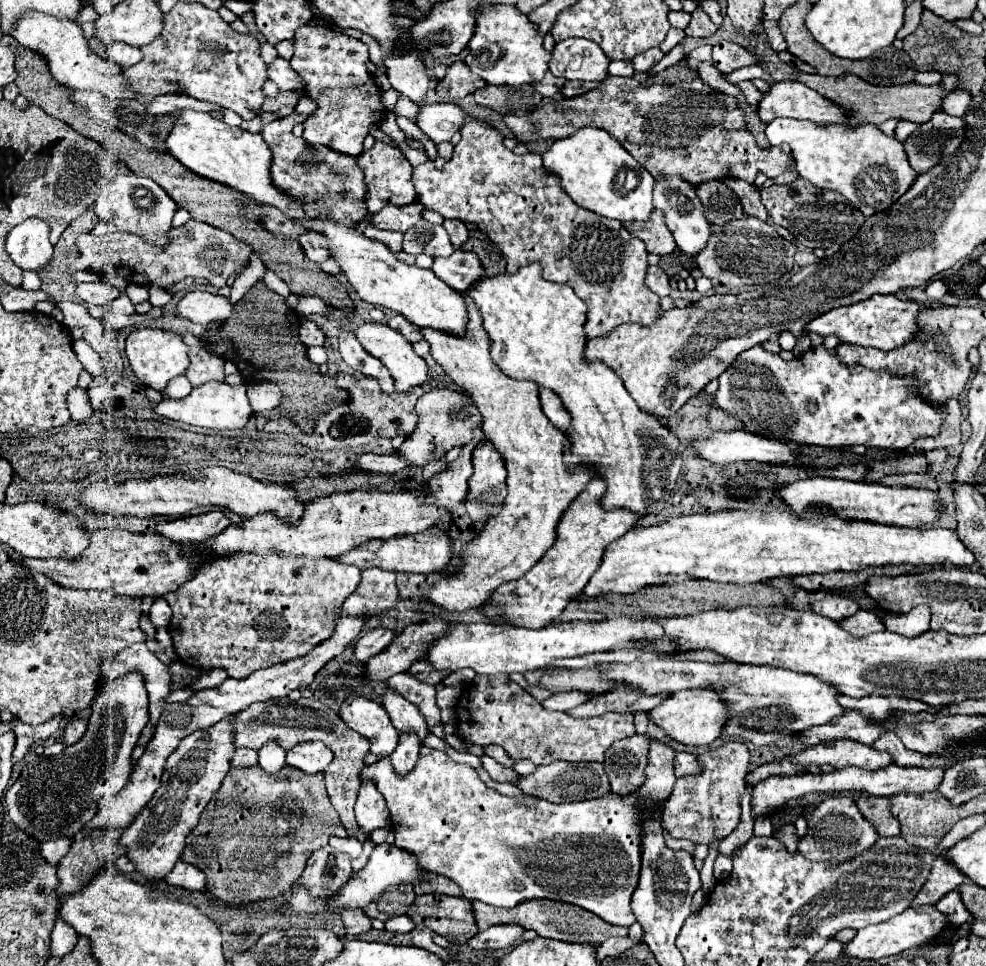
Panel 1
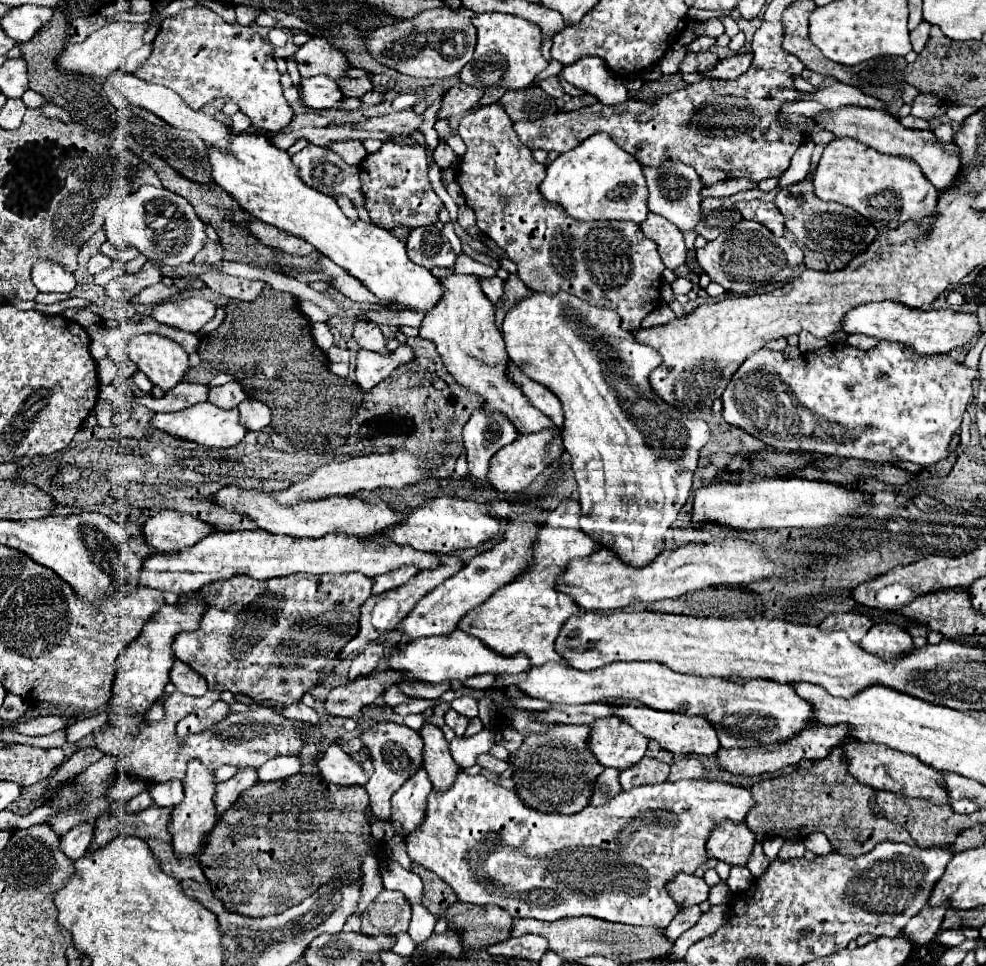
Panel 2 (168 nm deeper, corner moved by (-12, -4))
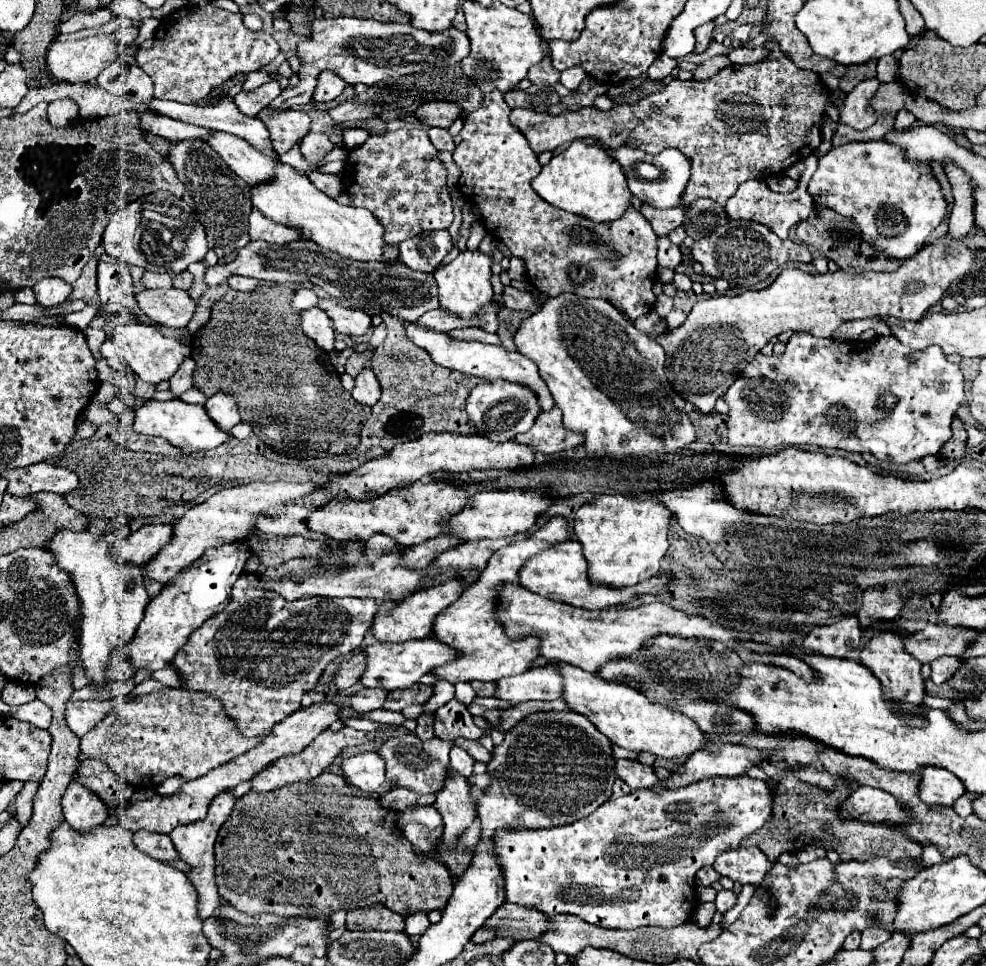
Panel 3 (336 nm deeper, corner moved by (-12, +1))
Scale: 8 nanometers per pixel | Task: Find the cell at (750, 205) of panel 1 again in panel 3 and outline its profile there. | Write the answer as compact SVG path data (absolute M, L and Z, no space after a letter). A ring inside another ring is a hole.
M809 155L805 159L805 175L801 177L799 181L799 187L793 191L793 193L773 193L765 181L761 179L751 179L747 183L741 183L737 193L727 201L725 205L725 213L729 219L749 219L749 221L757 221L757 223L763 223L767 225L779 239L787 239L789 235L789 229L793 225L797 225L799 221L807 219L807 215L811 213L811 207L813 207L813 199L811 195L807 193L807 183L811 179L811 175L815 173L817 169L817 157L815 155Z

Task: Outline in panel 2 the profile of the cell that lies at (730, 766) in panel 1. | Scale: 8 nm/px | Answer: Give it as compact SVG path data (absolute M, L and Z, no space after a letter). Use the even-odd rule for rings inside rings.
M723 820L719 828L711 830L711 836L707 840L707 854L725 860L727 864L745 866L747 856L751 854L755 844L755 834L749 830L749 826L743 824L731 824L731 820Z

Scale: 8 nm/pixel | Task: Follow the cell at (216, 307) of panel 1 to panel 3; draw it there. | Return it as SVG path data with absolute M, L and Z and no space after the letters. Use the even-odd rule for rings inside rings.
M143 289L135 295L137 307L149 319L165 327L187 327L195 313L195 303L187 291L171 289Z

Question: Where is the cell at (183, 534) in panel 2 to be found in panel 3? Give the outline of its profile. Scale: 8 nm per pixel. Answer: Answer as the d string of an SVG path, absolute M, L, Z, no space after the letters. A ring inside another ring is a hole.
M145 525L139 531L131 533L125 539L117 539L111 545L111 555L115 555L117 563L131 563L131 565L145 565L151 557L159 553L159 549L169 543L173 533L173 525Z

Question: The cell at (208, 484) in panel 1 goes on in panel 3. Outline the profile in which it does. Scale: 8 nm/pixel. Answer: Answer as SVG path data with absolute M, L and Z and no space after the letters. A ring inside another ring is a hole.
M417 481L405 487L395 487L381 497L369 501L331 501L329 505L315 509L307 521L309 529L321 535L327 535L333 541L353 541L369 539L375 533L389 535L397 539L399 545L411 547L427 541L431 525L445 525L453 515L467 507L469 495L447 481Z

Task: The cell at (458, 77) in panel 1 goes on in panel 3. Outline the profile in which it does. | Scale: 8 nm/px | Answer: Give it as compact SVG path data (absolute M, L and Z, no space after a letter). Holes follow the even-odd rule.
M433 101L433 103L423 103L421 107L417 107L415 115L419 117L419 121L423 125L429 127L443 127L449 129L453 125L453 121L457 119L461 107L455 103L447 103L447 101Z

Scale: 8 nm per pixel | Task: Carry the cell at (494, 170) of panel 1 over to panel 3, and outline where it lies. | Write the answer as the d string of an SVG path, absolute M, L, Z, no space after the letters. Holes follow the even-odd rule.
M501 91L487 93L481 107L467 115L461 143L453 151L461 169L459 191L479 207L483 227L525 261L527 279L537 291L549 297L575 293L611 299L631 321L649 313L657 299L651 291L657 277L657 235L647 219L635 207L629 207L617 221L591 223L539 199L529 183L541 171L541 165L521 131L509 123L509 113Z

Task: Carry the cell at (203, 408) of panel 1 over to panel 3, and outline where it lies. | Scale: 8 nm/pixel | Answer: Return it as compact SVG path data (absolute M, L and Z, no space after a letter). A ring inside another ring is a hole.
M149 399L145 403L133 403L133 409L135 409L133 429L137 433L151 435L151 437L163 437L165 441L183 449L185 453L213 449L213 447L217 447L229 439L227 433L223 433L215 427L215 423L209 419L203 405L189 405L189 403L183 403L179 399L173 399L173 401Z

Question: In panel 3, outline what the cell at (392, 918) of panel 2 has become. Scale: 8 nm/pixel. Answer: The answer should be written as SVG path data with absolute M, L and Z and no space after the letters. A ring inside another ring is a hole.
M383 905L355 909L347 913L345 929L349 931L403 931L405 921L401 915Z

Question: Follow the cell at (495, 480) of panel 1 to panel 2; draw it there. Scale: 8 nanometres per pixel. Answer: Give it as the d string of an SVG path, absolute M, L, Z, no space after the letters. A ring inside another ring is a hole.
M537 432L537 434L523 434L513 440L509 446L503 446L489 464L489 482L497 492L503 494L519 494L523 492L551 462L559 458L563 452L563 444L555 432Z

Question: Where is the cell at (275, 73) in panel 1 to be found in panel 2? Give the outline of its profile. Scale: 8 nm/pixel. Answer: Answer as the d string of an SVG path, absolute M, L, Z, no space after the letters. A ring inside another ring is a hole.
M313 76L313 78L301 78L299 96L303 104L309 108L331 108L343 98L343 92L331 78Z

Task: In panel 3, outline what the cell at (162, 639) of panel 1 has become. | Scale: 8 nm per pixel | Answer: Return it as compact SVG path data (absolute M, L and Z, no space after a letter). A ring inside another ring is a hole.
M167 665L165 669L153 672L151 678L155 681L165 683L169 687L179 687L181 685L181 677L177 677L177 673L171 669L171 665Z

